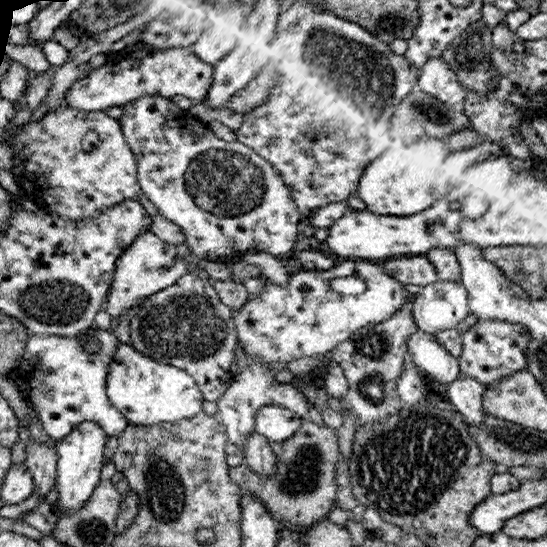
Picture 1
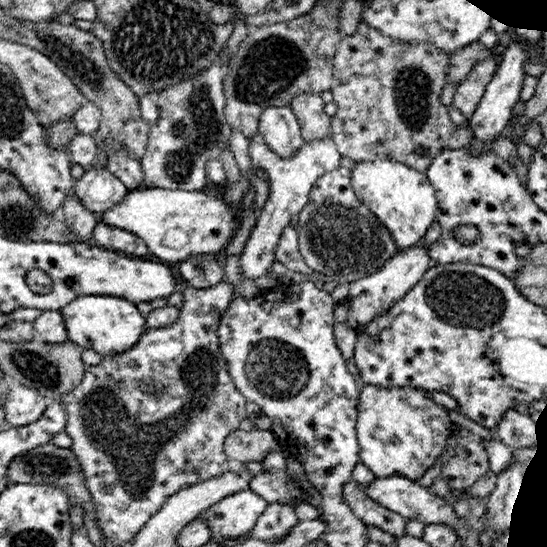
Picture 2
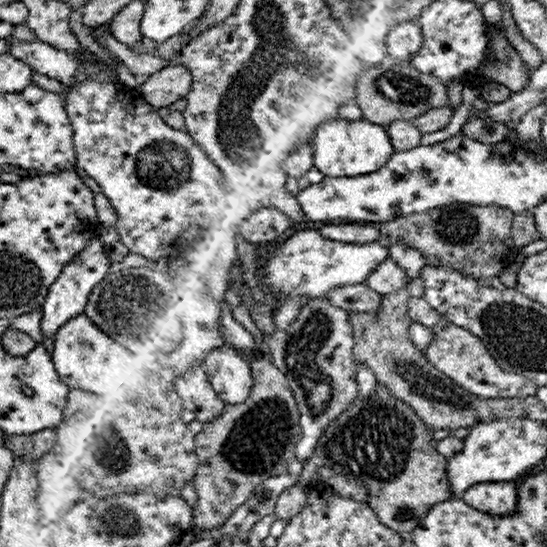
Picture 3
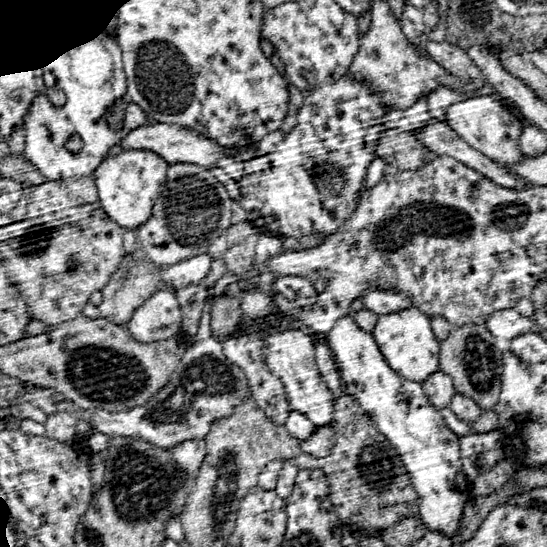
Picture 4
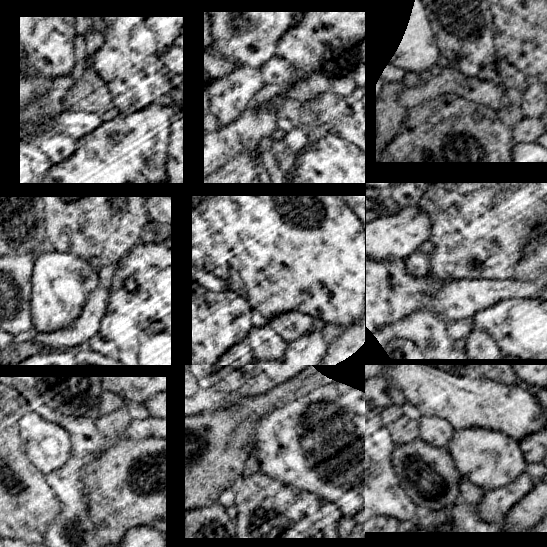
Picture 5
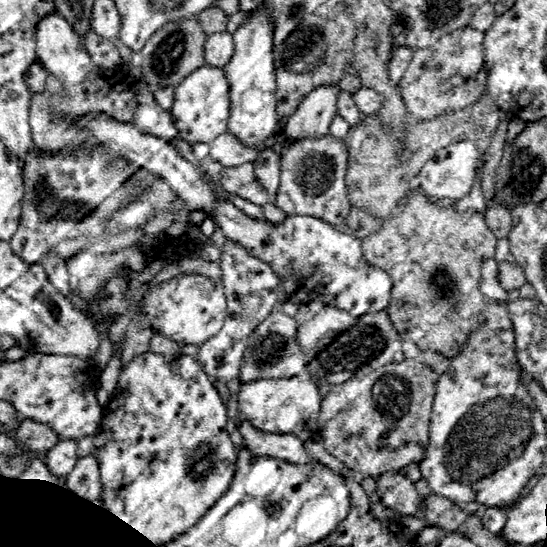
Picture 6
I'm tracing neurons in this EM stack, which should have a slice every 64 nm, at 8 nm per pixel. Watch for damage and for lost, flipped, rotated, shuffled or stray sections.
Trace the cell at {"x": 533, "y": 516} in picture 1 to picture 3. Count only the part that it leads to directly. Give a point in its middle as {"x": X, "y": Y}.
{"x": 502, "y": 499}

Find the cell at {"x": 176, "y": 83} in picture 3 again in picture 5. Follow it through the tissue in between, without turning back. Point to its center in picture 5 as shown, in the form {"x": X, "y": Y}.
{"x": 90, "y": 94}

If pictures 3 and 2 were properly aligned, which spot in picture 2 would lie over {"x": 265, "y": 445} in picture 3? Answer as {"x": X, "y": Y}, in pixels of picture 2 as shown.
{"x": 263, "y": 60}

